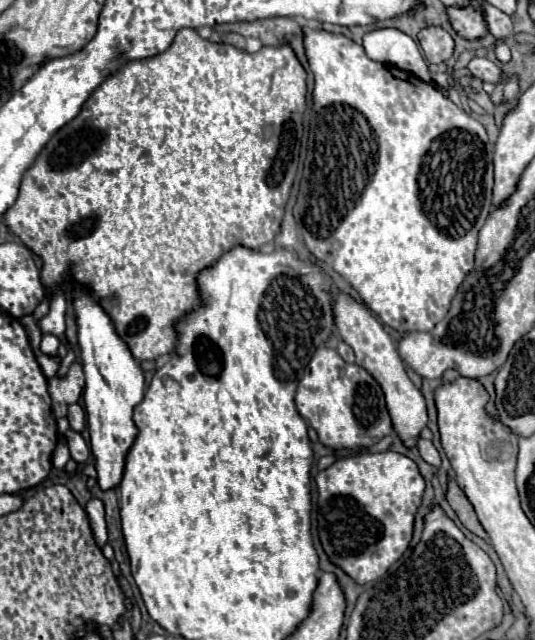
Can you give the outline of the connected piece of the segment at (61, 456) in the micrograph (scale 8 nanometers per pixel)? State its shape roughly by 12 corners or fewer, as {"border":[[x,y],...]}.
{"border":[[59,443],[53,453],[55,469],[63,471],[71,459],[67,445]]}

